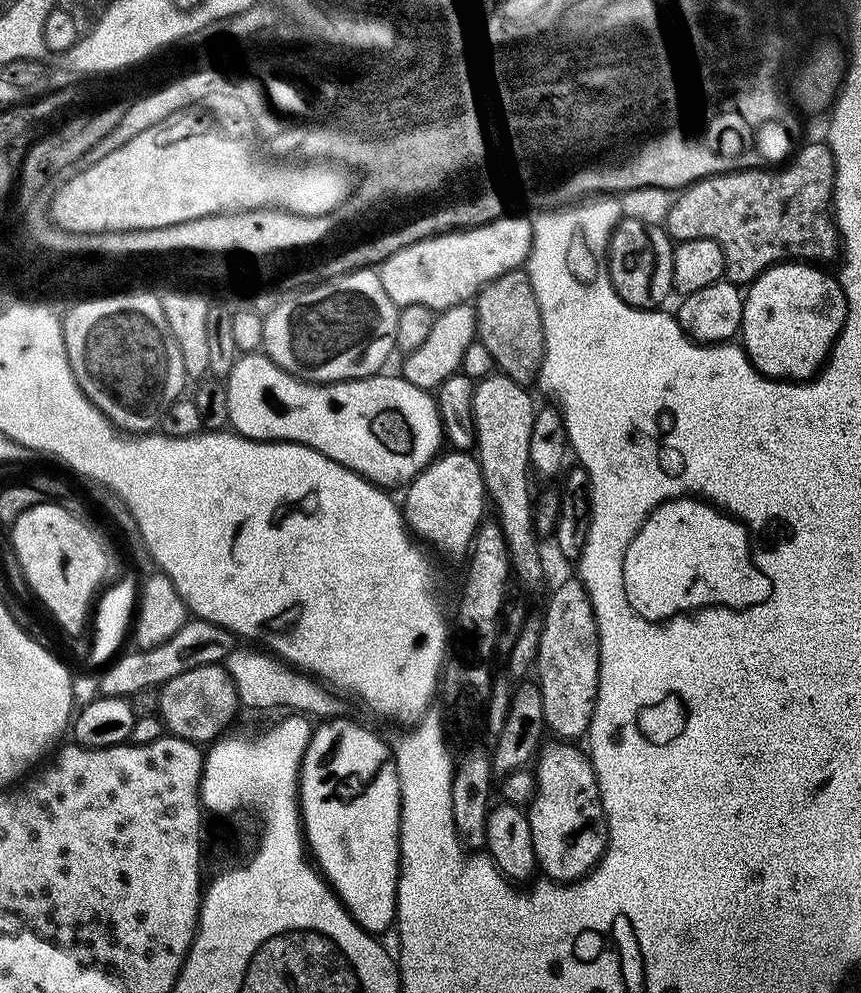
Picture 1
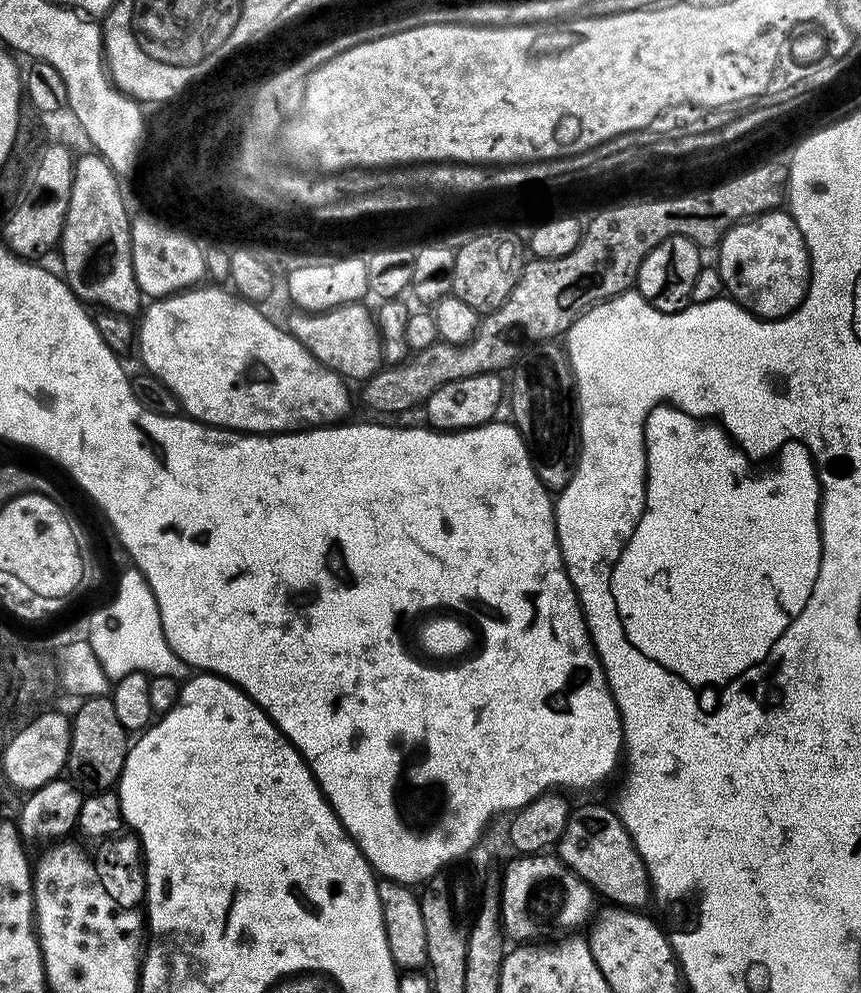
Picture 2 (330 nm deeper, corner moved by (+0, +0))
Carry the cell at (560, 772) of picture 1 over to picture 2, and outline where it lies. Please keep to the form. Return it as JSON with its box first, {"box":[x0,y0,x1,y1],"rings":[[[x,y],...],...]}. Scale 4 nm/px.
{"box":[586,906,676,977],"rings":[[[619,906],[605,907],[595,913],[587,929],[589,932],[586,932],[590,954],[594,954],[594,962],[598,962],[602,977],[660,976],[660,968],[672,968],[676,955],[672,953],[667,931],[657,921],[656,925],[650,917],[643,916],[645,913],[640,910]]]}

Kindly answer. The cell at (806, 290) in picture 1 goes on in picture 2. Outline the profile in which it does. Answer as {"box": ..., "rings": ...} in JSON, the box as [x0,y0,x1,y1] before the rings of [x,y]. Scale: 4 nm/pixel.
{"box":[718,210,809,318],"rings":[[[769,210],[743,224],[735,224],[720,241],[718,251],[718,271],[725,293],[740,307],[761,318],[789,316],[809,295],[808,247],[787,211]]]}

